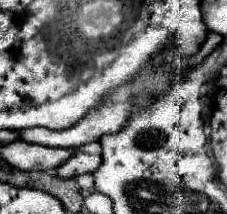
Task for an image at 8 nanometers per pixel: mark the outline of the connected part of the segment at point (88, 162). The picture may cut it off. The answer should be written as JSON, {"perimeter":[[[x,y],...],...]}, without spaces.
{"perimeter":[[[77,153],[69,161],[65,161],[61,167],[57,167],[57,175],[71,179],[83,173],[93,173],[101,165],[99,155],[87,155],[87,153]]]}

